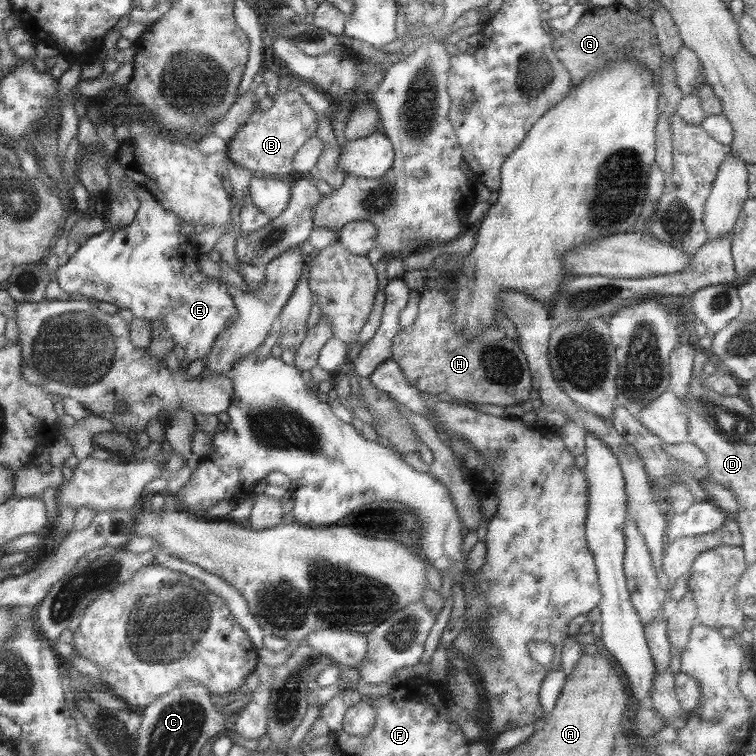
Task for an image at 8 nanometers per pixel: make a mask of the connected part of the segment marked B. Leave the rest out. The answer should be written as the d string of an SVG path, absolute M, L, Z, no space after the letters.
M295 89L279 91L276 96L271 96L271 99L273 105L266 111L256 111L247 121L247 125L229 143L228 157L231 162L250 171L260 170L279 177L294 177L294 156L307 140L316 135L321 118L306 98Z

